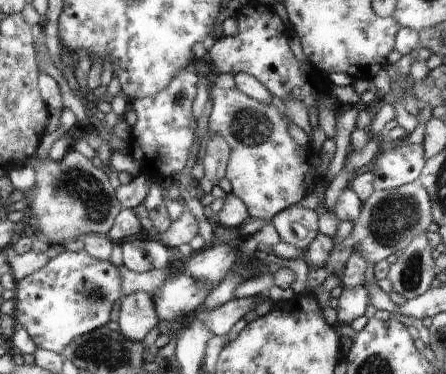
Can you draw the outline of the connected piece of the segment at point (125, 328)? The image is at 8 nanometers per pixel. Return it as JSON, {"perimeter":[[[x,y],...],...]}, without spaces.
{"perimeter":[[[134,292],[130,296],[122,297],[117,321],[120,331],[128,340],[143,342],[146,334],[159,324],[150,294]]]}

